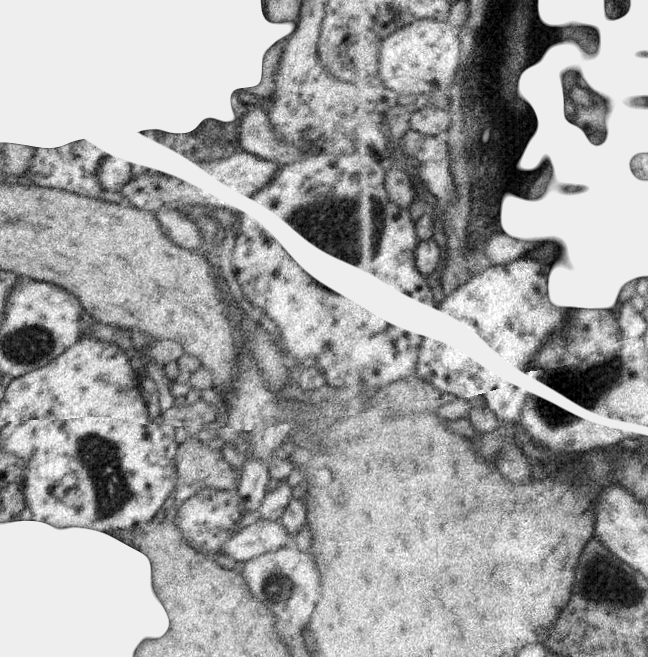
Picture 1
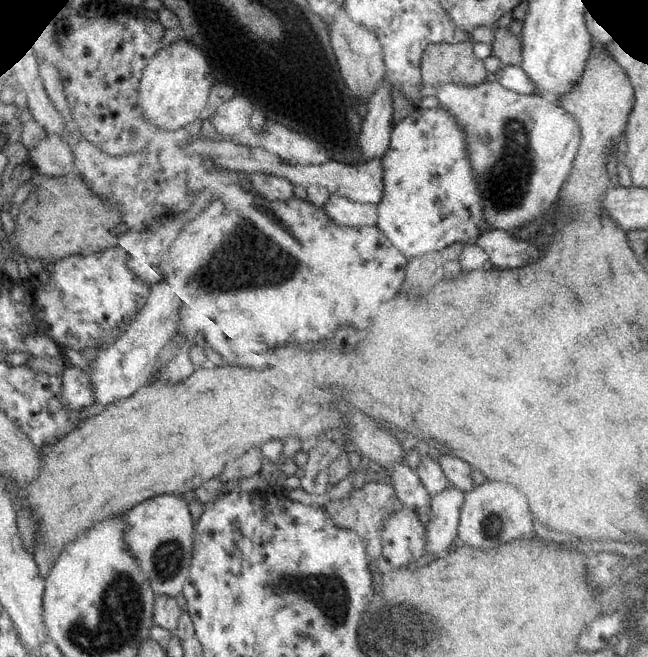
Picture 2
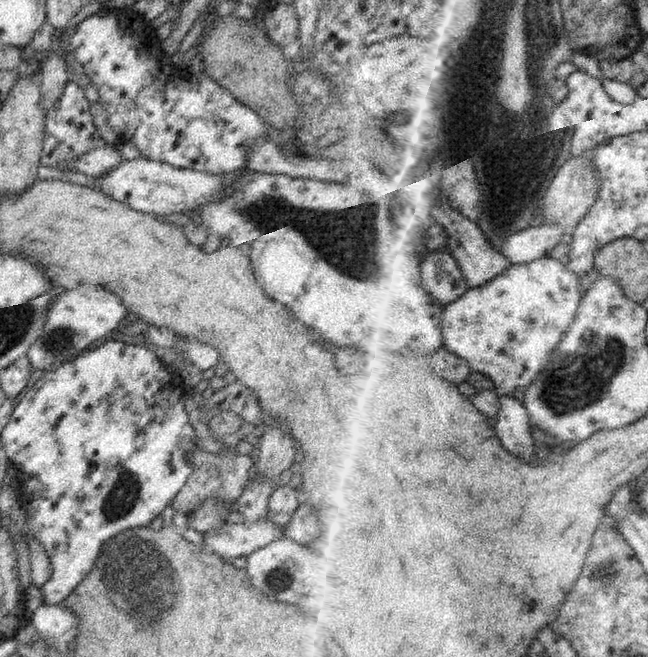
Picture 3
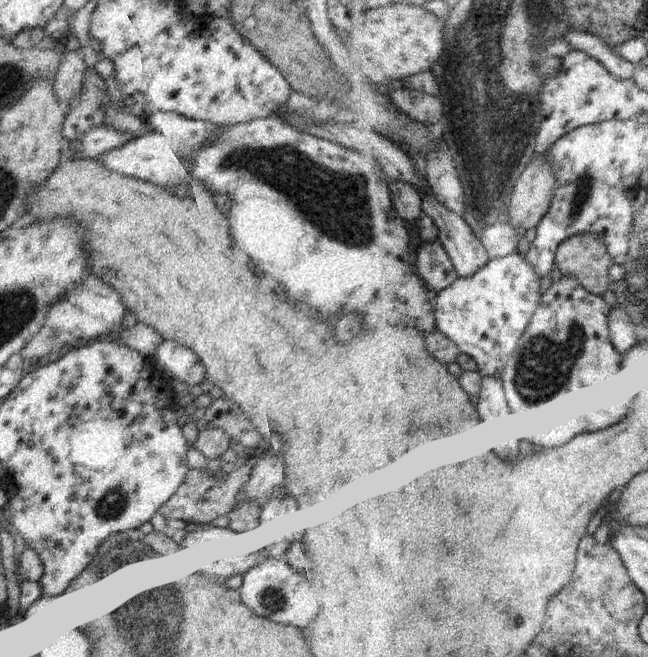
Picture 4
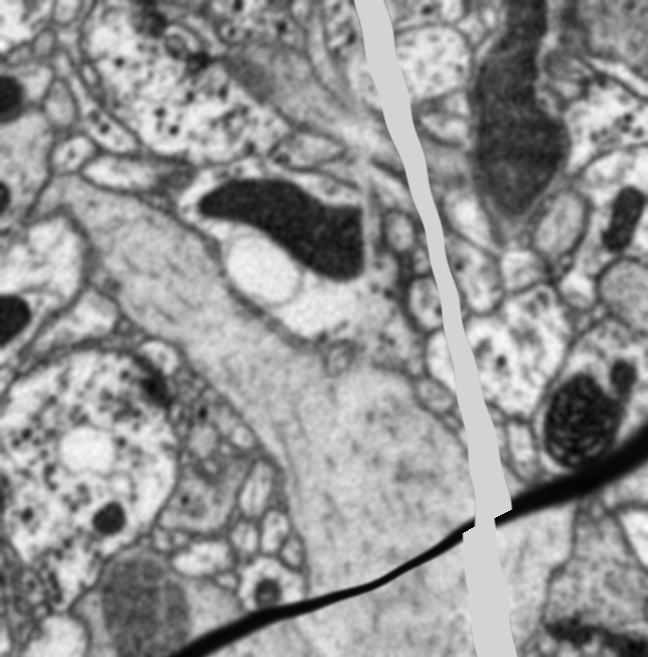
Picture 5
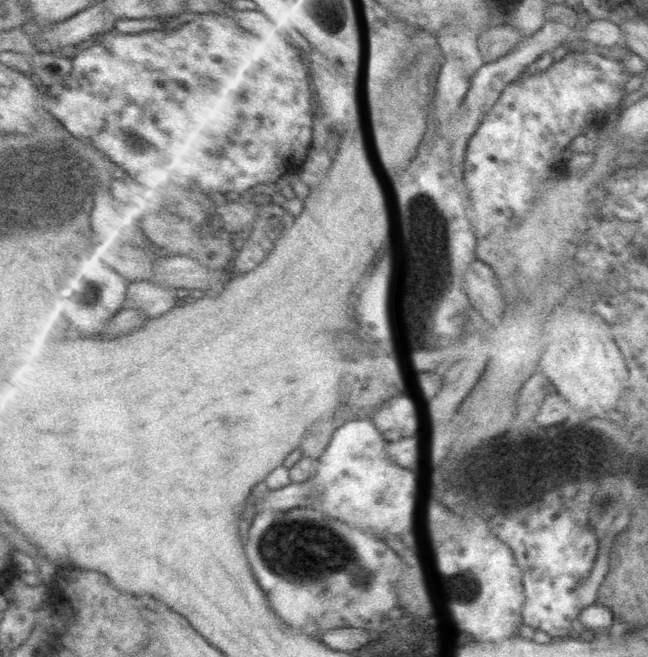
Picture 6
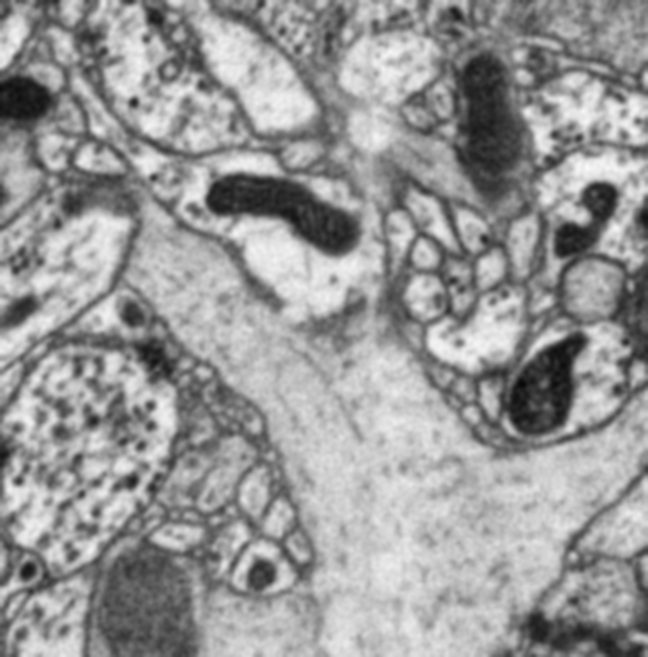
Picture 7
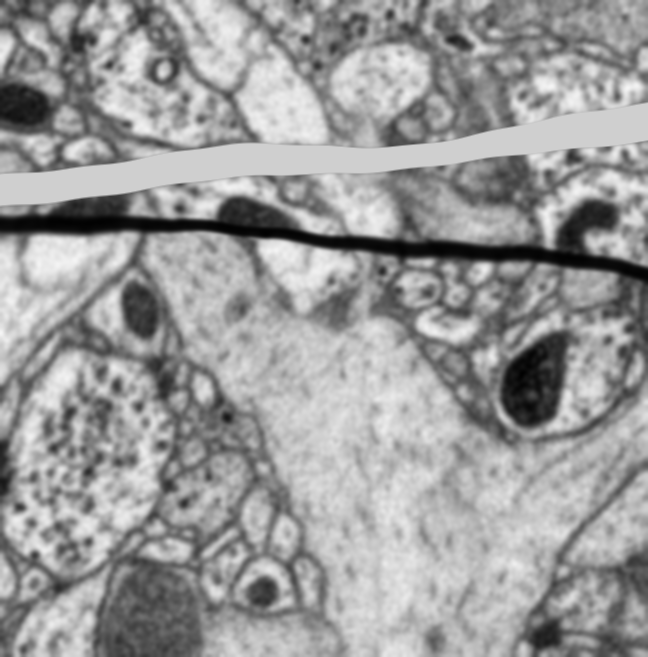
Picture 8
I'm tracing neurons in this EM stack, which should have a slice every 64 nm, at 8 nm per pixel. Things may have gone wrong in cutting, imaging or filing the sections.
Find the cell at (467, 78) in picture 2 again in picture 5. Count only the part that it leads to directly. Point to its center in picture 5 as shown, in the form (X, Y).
(631, 290)

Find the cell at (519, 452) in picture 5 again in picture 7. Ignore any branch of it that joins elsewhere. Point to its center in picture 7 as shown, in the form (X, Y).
(492, 398)

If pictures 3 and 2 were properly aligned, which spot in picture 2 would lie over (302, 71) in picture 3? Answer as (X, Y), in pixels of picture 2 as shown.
(101, 166)

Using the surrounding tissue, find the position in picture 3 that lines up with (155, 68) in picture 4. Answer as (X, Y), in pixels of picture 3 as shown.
(141, 117)

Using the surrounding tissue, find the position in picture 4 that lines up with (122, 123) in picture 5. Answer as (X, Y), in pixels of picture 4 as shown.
(134, 108)

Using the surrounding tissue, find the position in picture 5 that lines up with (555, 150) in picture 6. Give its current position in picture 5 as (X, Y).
(177, 67)

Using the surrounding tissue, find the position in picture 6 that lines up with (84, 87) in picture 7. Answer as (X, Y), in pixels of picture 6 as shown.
(522, 56)

